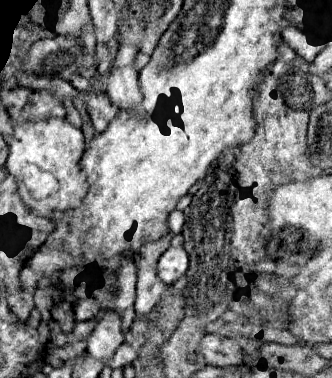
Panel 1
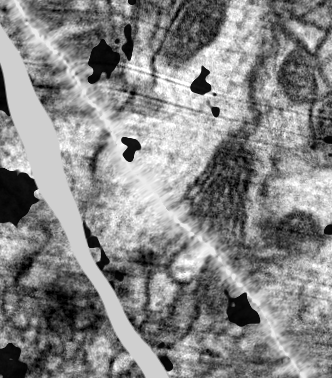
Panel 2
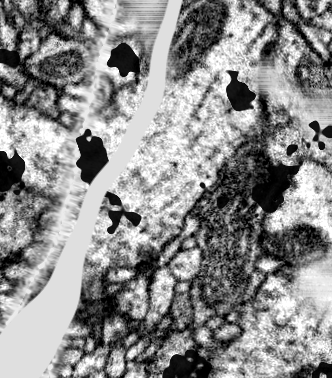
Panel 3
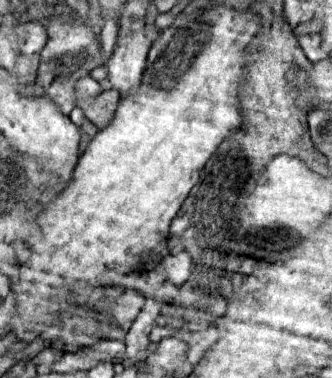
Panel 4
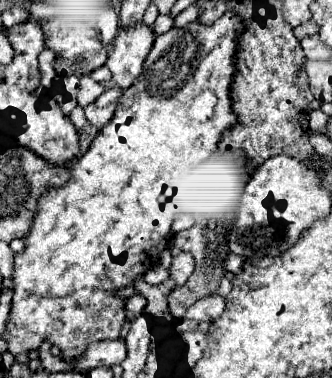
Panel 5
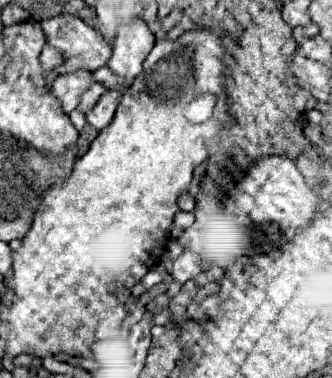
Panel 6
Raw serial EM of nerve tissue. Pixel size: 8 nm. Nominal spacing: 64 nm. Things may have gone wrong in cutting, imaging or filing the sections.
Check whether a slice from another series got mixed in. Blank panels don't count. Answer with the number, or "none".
none

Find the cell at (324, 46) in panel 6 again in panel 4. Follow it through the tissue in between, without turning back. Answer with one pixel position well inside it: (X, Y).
(311, 43)

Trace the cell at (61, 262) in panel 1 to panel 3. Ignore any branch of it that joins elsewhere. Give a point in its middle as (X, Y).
(15, 271)

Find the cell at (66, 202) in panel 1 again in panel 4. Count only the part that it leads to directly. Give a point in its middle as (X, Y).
(36, 127)

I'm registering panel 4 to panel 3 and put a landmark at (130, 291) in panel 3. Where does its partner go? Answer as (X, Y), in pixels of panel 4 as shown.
(118, 294)

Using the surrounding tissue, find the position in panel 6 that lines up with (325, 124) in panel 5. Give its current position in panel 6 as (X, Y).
(325, 124)

